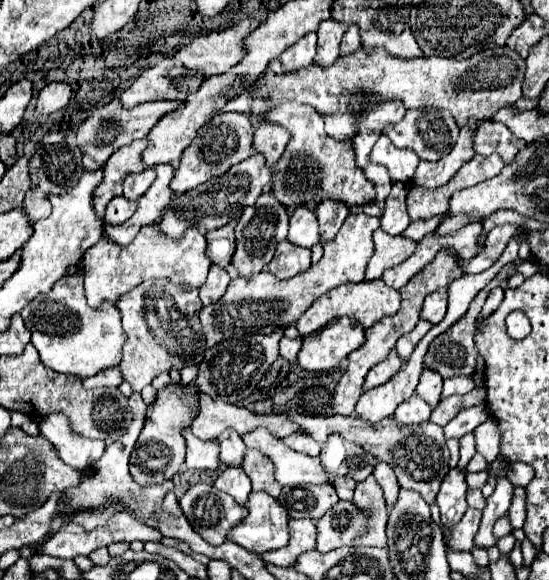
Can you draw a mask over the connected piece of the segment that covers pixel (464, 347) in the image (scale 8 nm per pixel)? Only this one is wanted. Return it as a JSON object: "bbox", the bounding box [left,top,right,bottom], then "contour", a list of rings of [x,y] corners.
{"bbox":[425,262,517,378],"contour":[[[515,262],[515,264],[505,264],[505,266],[499,270],[499,274],[487,284],[487,288],[483,288],[483,290],[473,298],[473,302],[469,304],[467,314],[461,316],[445,334],[437,336],[437,338],[431,342],[429,352],[427,352],[427,356],[425,356],[425,366],[435,368],[443,378],[447,378],[447,376],[471,376],[471,374],[475,372],[475,364],[477,364],[477,356],[479,356],[477,346],[475,346],[475,340],[473,340],[473,336],[475,336],[475,320],[477,320],[477,316],[479,316],[479,312],[481,312],[481,308],[483,308],[483,304],[485,304],[487,294],[489,294],[493,288],[501,286],[505,280],[509,280],[515,272],[517,272],[517,262]]]}

